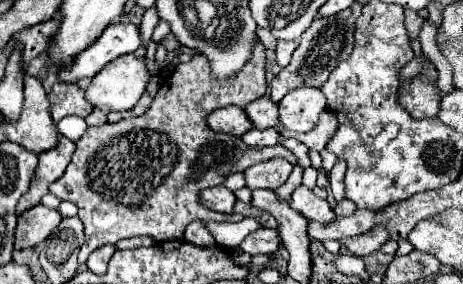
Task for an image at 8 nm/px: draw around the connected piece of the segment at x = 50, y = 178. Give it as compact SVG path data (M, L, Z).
M60 136L58 144L54 148L38 154L40 162L36 168L36 176L32 180L30 190L24 194L24 198L20 198L20 202L16 206L18 214L40 204L40 198L48 192L48 186L64 174L66 166L70 164L72 154L74 154L74 142L68 140L66 136Z

